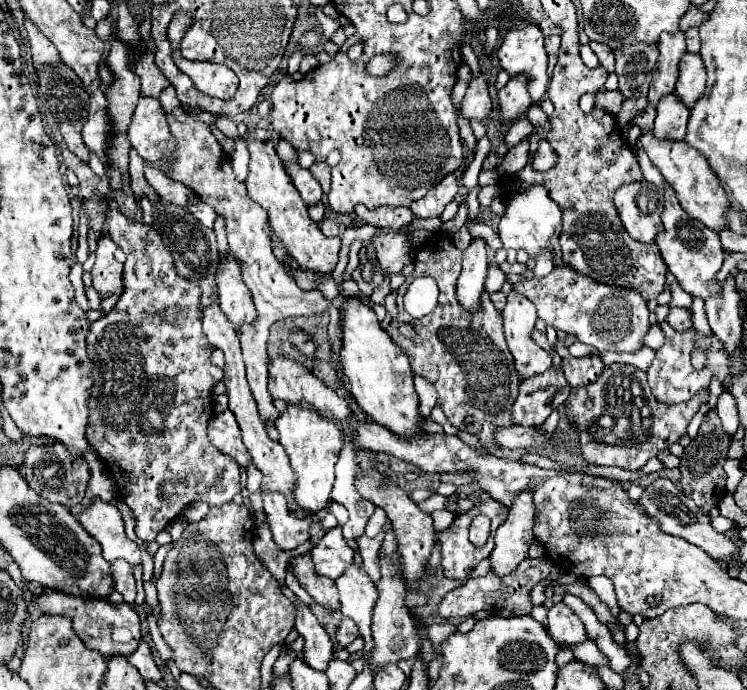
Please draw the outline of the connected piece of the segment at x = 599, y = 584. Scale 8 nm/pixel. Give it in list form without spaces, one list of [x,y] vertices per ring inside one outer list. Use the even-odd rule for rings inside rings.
[[[592,576],[592,578],[588,580],[588,584],[590,584],[590,588],[598,594],[598,598],[600,598],[602,602],[606,602],[606,604],[610,606],[610,610],[618,616],[618,602],[616,602],[616,594],[614,594],[612,582],[610,582],[606,576]]]

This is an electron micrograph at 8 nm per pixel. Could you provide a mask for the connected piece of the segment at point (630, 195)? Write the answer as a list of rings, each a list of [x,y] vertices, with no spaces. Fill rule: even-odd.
[[[648,180],[622,184],[614,194],[614,206],[626,232],[640,242],[654,242],[662,230],[660,214],[664,208],[664,192]]]

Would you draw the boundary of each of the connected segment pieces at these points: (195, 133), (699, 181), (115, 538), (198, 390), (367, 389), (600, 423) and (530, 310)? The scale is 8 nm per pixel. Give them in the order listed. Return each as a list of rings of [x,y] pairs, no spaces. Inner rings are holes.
[[[174,110],[168,114],[168,124],[170,132],[176,138],[176,150],[170,154],[170,162],[162,168],[162,172],[192,188],[202,202],[212,206],[218,216],[226,220],[226,236],[230,244],[230,254],[238,260],[242,268],[242,280],[246,282],[252,300],[258,310],[258,318],[252,326],[246,326],[244,332],[240,332],[240,344],[242,344],[242,354],[246,362],[246,376],[248,384],[252,390],[252,396],[258,404],[260,420],[264,426],[272,426],[280,412],[274,406],[272,396],[266,390],[268,384],[268,364],[270,358],[266,354],[266,340],[268,340],[268,330],[274,322],[292,318],[292,316],[310,316],[310,314],[320,314],[330,308],[330,302],[322,296],[320,290],[310,290],[304,292],[296,286],[296,282],[286,274],[284,264],[274,256],[272,246],[270,246],[270,236],[268,236],[268,218],[262,206],[258,206],[254,200],[248,198],[244,182],[238,182],[232,174],[230,156],[224,154],[222,146],[218,140],[212,136],[208,124],[196,120],[184,110]],[[266,226],[266,230],[264,230]]]
[[[644,130],[642,132],[640,146],[646,150],[646,154],[650,156],[652,164],[662,172],[666,182],[674,188],[682,208],[688,212],[690,218],[700,220],[702,224],[706,224],[712,230],[722,230],[726,226],[724,212],[730,208],[728,194],[720,186],[720,180],[712,172],[708,160],[704,160],[704,156],[698,150],[688,146],[684,140],[678,140],[678,142],[676,140],[658,140],[652,134],[652,130]]]
[[[94,498],[78,514],[78,522],[84,526],[84,530],[92,538],[96,538],[100,542],[102,554],[106,560],[124,558],[130,564],[140,564],[138,544],[126,538],[122,514],[114,504]]]
[[[106,198],[98,200],[98,208],[106,218],[104,232],[124,250],[126,264],[124,294],[120,296],[120,302],[104,318],[92,322],[86,336],[94,376],[88,400],[90,416],[86,440],[116,478],[118,494],[136,518],[138,538],[154,542],[158,532],[164,530],[168,522],[176,520],[192,502],[206,502],[212,508],[232,502],[240,492],[242,470],[236,466],[234,458],[220,454],[206,434],[212,416],[210,390],[214,382],[224,378],[224,374],[208,360],[212,346],[200,326],[200,290],[174,272],[172,256],[152,226],[128,220],[118,206]]]
[[[346,296],[340,308],[342,316],[342,350],[340,364],[344,380],[350,386],[350,394],[356,398],[360,408],[378,424],[390,428],[396,434],[412,436],[420,432],[418,394],[414,390],[414,374],[408,358],[402,358],[402,350],[382,330],[374,310],[360,302],[360,298]]]
[[[612,364],[608,366],[608,378],[604,370],[592,386],[570,392],[566,412],[568,420],[576,424],[584,460],[600,466],[640,470],[649,459],[658,456],[662,450],[668,450],[670,444],[678,442],[686,434],[686,426],[698,412],[700,404],[706,402],[706,394],[708,392],[704,390],[704,394],[684,404],[662,404],[648,388],[646,372],[634,366]]]
[[[512,290],[508,294],[508,304],[502,312],[504,316],[504,334],[508,350],[514,356],[514,366],[522,378],[540,374],[552,366],[552,358],[532,338],[534,324],[538,320],[536,306],[522,294]]]

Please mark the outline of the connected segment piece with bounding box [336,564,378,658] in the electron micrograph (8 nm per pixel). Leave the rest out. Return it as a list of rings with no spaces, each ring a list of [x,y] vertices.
[[[352,564],[338,580],[336,580],[338,592],[340,592],[340,604],[342,614],[352,618],[356,626],[360,628],[360,636],[364,638],[364,658],[368,656],[368,642],[372,642],[370,636],[370,624],[372,624],[372,610],[378,600],[378,592],[372,584],[372,580],[366,576],[362,566]]]

